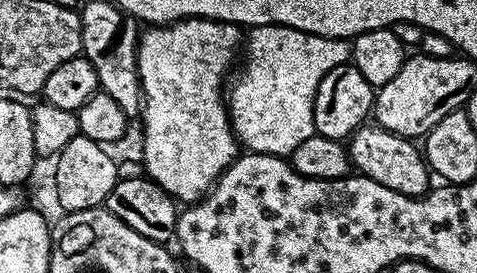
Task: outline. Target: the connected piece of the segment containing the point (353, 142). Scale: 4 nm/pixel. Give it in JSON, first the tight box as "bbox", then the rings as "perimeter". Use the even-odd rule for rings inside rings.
{"bbox":[348,124,432,198],"perimeter":[[[363,124],[350,135],[348,139],[348,149],[350,151],[351,167],[361,177],[376,180],[376,184],[384,184],[384,188],[392,188],[392,192],[400,192],[409,198],[420,198],[427,193],[426,177],[431,177],[432,171],[424,157],[423,151],[418,150],[413,141],[409,138],[402,138],[390,130],[385,130],[383,126],[377,124]]]}

